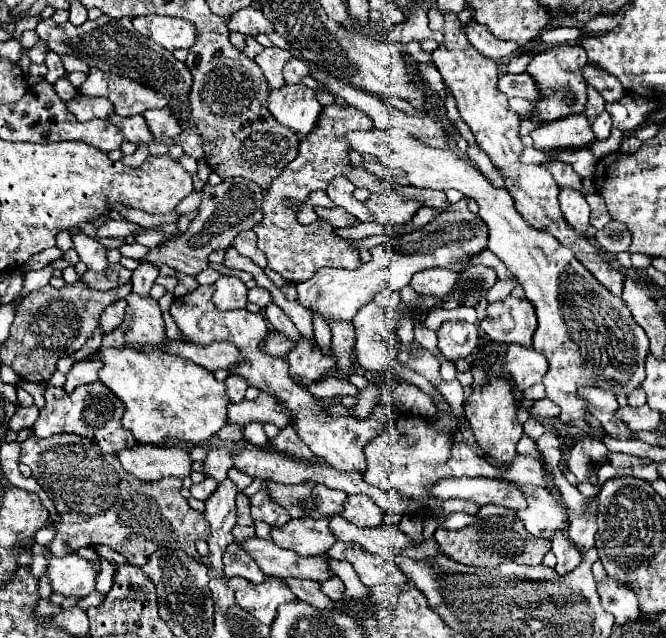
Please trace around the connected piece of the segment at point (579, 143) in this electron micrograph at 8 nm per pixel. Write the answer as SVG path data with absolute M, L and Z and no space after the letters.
M585 115L561 117L555 121L545 121L531 131L533 147L541 151L553 149L581 149L593 143L595 135L587 123Z

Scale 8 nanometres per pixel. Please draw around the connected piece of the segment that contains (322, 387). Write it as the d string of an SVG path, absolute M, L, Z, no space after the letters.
M327 377L327 379L321 379L313 385L309 385L307 389L313 397L321 399L321 397L335 397L335 395L353 395L353 397L359 397L359 389L355 385L351 385L347 379L339 379L339 377Z

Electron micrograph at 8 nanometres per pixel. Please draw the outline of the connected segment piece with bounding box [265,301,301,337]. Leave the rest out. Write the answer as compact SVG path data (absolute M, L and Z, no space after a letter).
M273 301L265 307L265 317L267 317L267 321L273 325L273 329L285 333L287 337L301 337L299 331L297 331L297 327L293 325L293 321L291 321L291 319L283 313L283 309L281 309L279 305L275 305Z

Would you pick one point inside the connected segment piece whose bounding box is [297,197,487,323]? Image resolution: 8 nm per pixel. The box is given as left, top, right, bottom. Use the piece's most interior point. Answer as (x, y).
(336, 294)

